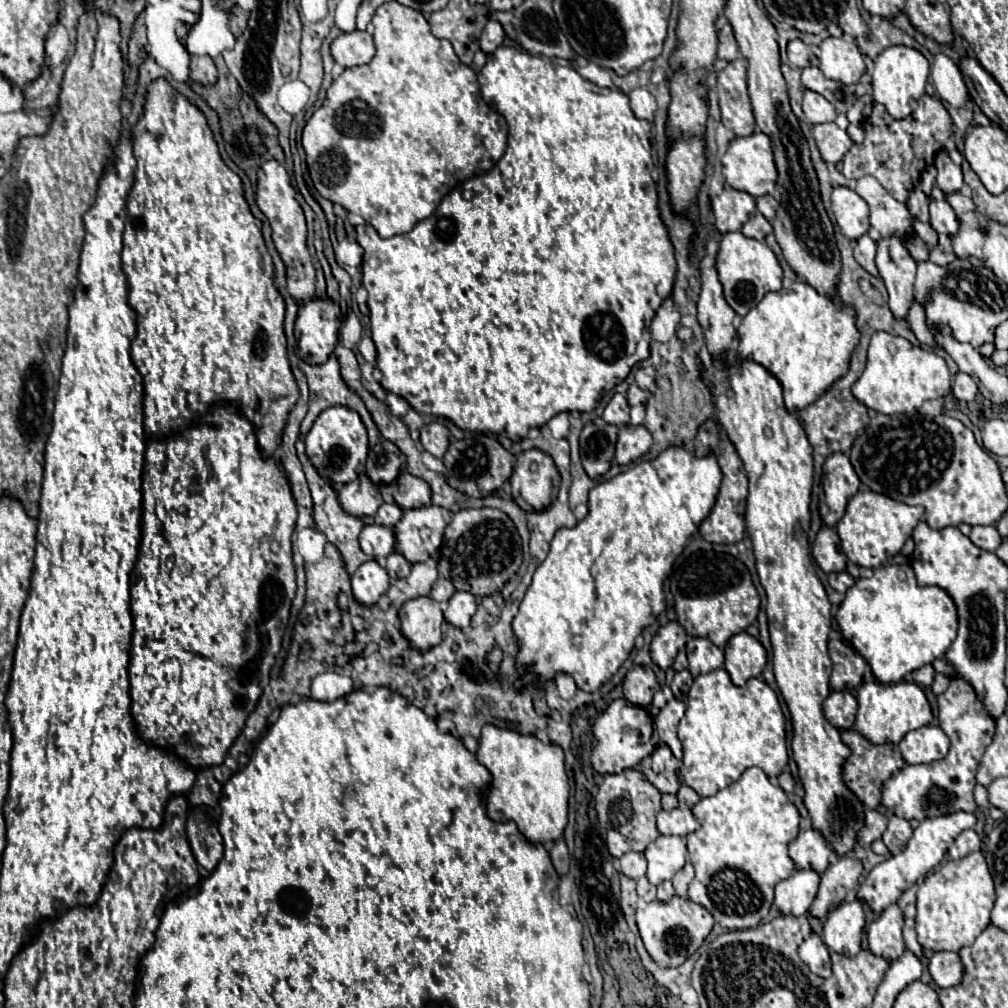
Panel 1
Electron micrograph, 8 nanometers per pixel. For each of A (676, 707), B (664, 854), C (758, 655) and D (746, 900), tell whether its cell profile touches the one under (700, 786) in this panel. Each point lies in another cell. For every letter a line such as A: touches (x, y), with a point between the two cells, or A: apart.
A: touches (677, 731)
B: apart
C: touches (738, 684)
D: touches (739, 779)

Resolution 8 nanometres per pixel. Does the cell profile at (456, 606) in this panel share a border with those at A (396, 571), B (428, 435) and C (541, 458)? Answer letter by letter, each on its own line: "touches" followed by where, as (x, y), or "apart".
A: apart
B: apart
C: apart

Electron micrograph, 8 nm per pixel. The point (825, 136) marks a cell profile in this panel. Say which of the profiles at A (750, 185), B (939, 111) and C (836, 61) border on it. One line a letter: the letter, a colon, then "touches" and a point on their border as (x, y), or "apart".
A: apart
B: touches (847, 151)
C: apart

